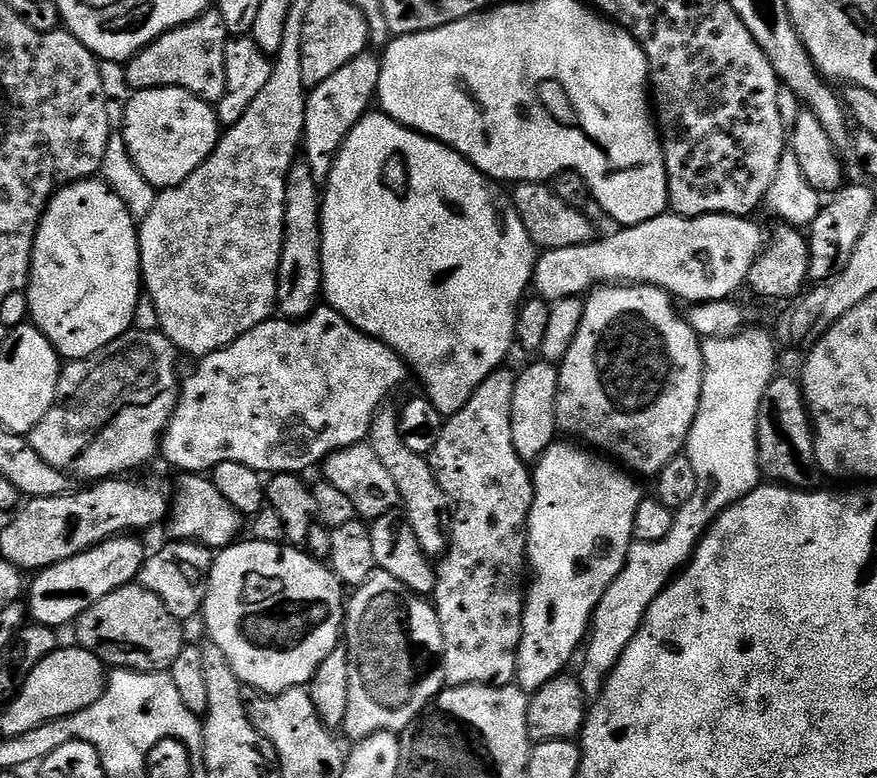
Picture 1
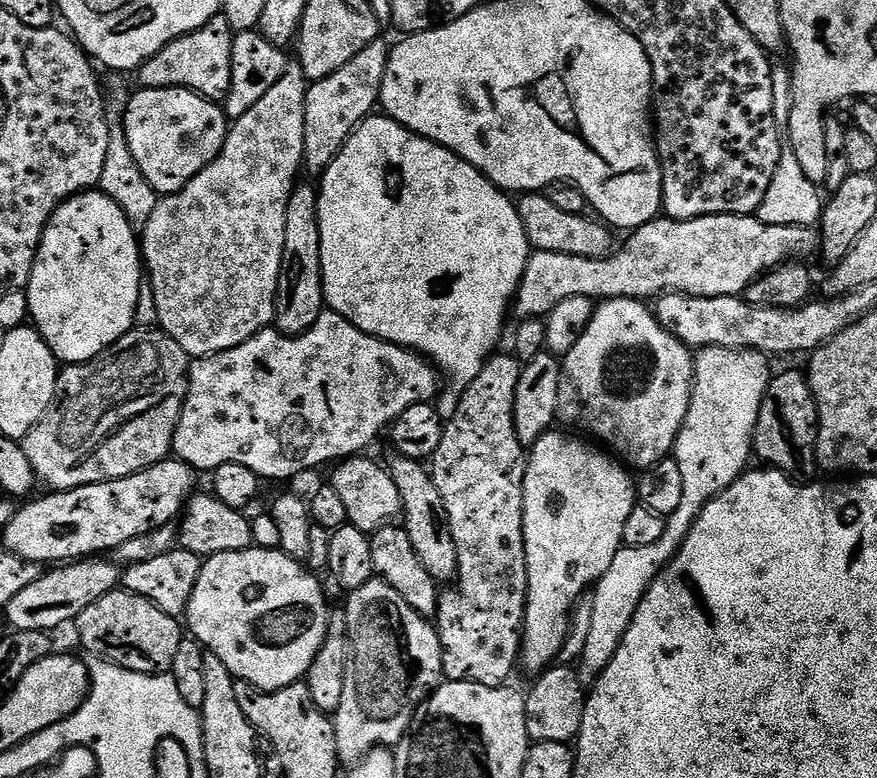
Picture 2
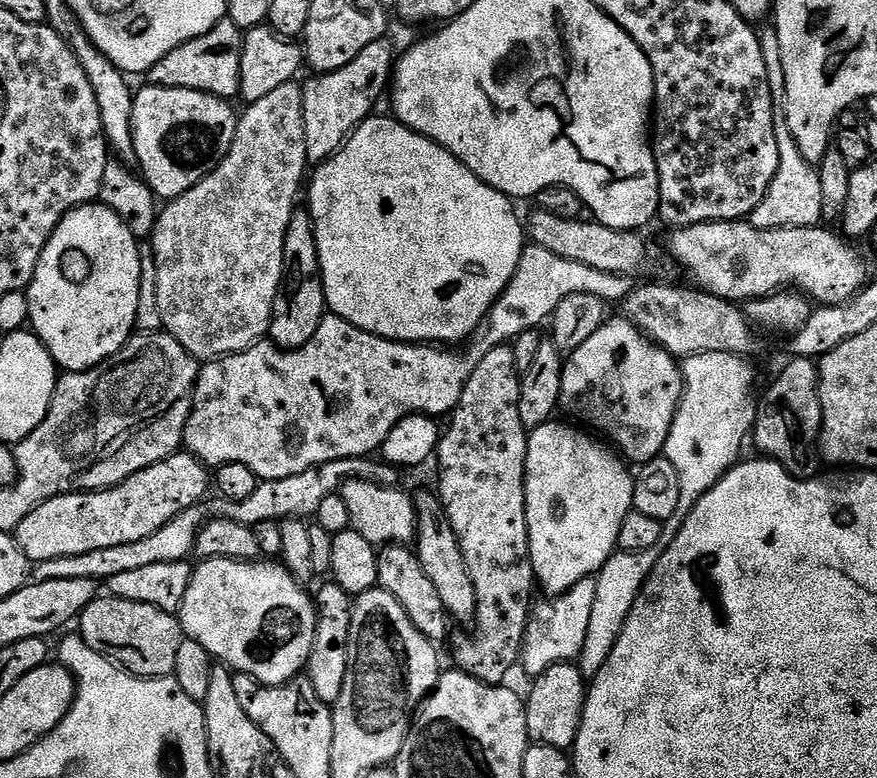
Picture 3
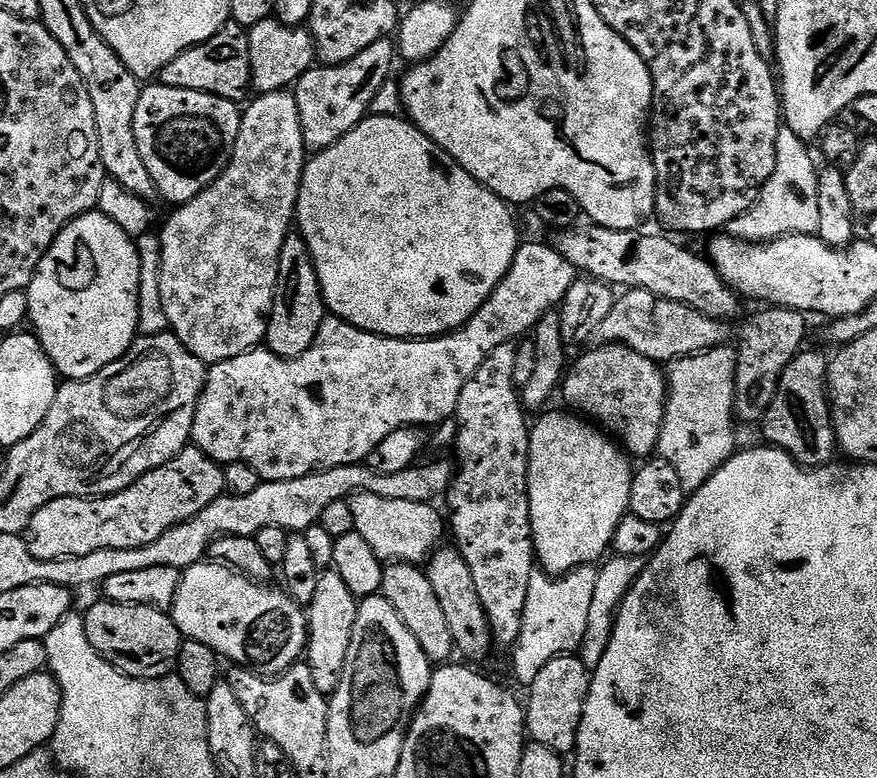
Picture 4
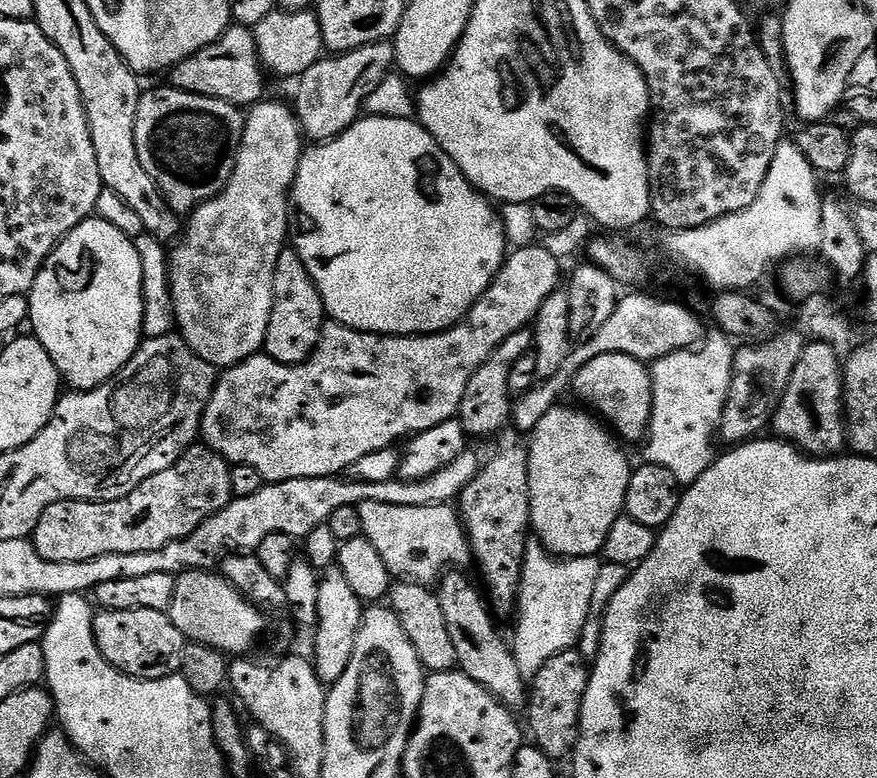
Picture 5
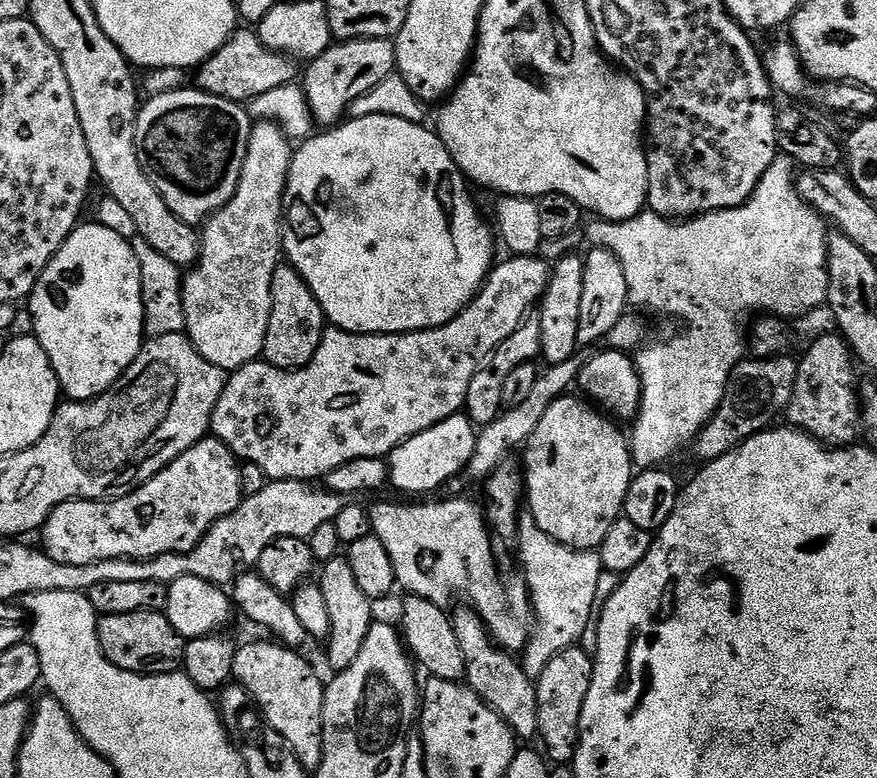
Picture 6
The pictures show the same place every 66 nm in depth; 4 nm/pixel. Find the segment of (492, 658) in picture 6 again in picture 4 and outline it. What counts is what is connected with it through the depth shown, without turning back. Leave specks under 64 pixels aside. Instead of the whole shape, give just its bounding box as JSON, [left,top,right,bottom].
[426,547,494,662]

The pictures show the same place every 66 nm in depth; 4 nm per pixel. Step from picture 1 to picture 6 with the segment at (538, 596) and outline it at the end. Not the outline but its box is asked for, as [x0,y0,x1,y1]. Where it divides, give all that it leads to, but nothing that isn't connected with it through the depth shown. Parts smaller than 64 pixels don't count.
[522,394,634,550]

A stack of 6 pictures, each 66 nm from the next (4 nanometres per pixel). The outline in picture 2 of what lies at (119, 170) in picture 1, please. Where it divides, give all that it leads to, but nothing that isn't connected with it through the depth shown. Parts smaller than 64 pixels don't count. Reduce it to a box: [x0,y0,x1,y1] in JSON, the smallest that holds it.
[99,73,160,228]

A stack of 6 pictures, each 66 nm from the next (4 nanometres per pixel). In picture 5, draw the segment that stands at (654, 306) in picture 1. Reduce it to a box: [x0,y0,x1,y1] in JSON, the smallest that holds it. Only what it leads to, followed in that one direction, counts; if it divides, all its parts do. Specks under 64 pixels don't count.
[571,354,652,444]

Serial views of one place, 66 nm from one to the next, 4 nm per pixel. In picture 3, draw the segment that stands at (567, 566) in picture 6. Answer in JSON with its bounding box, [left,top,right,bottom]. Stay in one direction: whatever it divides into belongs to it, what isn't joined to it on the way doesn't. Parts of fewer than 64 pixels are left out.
[520,578,598,677]

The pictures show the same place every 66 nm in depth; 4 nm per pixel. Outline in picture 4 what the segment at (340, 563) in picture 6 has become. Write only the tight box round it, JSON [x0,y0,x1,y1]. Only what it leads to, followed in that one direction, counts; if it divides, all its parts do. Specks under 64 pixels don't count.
[306,570,360,697]

